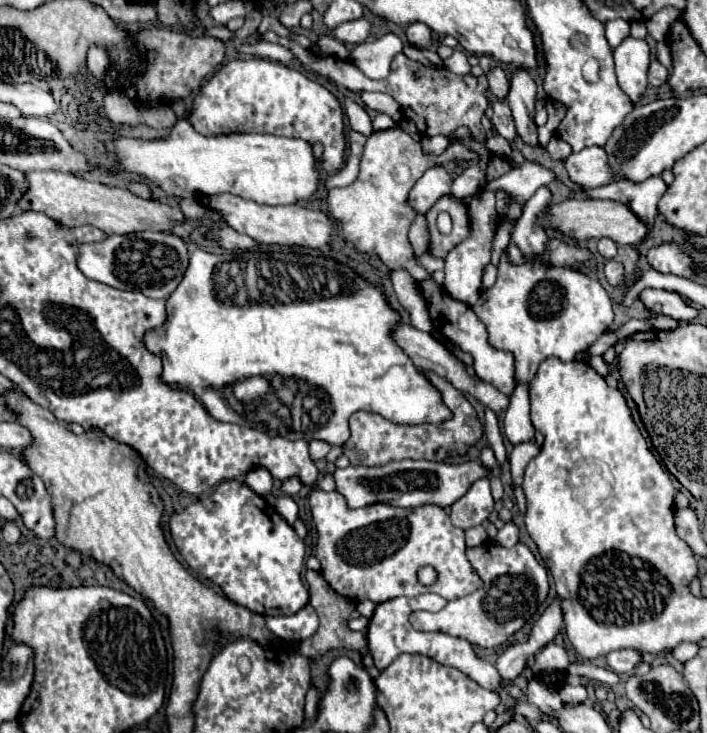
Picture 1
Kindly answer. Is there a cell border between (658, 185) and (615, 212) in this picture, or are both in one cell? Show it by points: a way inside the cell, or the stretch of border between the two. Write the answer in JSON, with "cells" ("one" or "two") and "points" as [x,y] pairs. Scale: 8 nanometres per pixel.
{"cells":"two","points":[[585,196],[596,200],[613,200],[625,203],[641,221],[644,221],[651,228]]}

